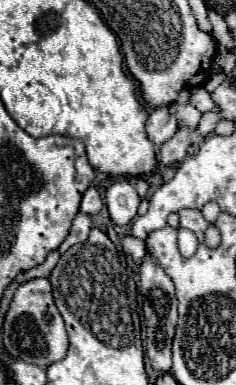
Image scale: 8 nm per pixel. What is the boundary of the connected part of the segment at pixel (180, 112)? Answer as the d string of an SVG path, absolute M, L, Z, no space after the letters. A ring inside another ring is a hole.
M183 89L173 105L177 109L177 123L179 123L179 127L197 129L201 113L191 105L191 101L189 101L189 89Z

